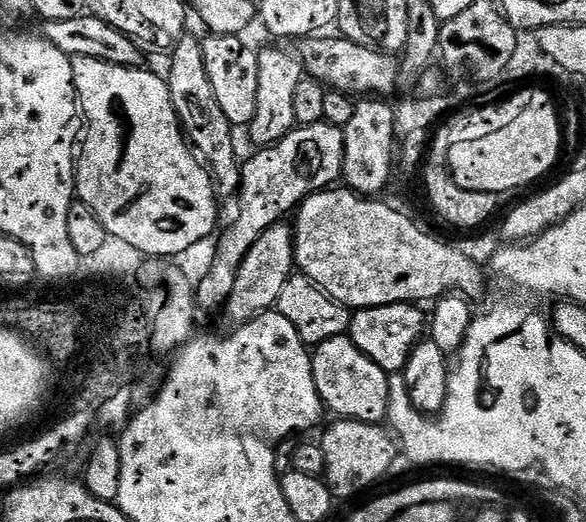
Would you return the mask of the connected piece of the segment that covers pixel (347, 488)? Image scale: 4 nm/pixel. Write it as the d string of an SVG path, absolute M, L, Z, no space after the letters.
M346 419L332 422L321 438L327 468L325 480L331 488L332 498L355 497L362 489L377 484L390 471L395 453L397 457L397 441L382 424L370 425L364 421Z

